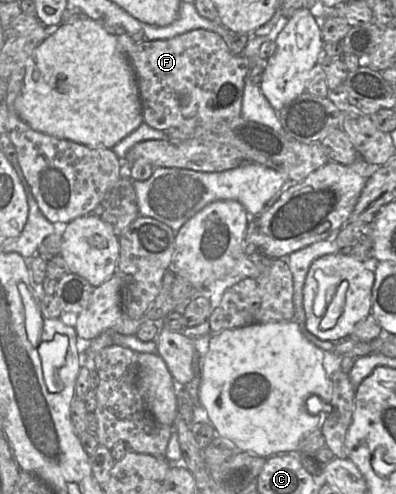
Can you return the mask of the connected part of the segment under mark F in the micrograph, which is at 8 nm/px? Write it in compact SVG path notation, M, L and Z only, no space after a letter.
M123 28L108 29L127 55L139 87L143 122L157 130L177 129L190 136L205 133L211 126L241 115L245 76L251 68L251 60L234 55L224 39L206 29L196 29L171 39L137 42Z

